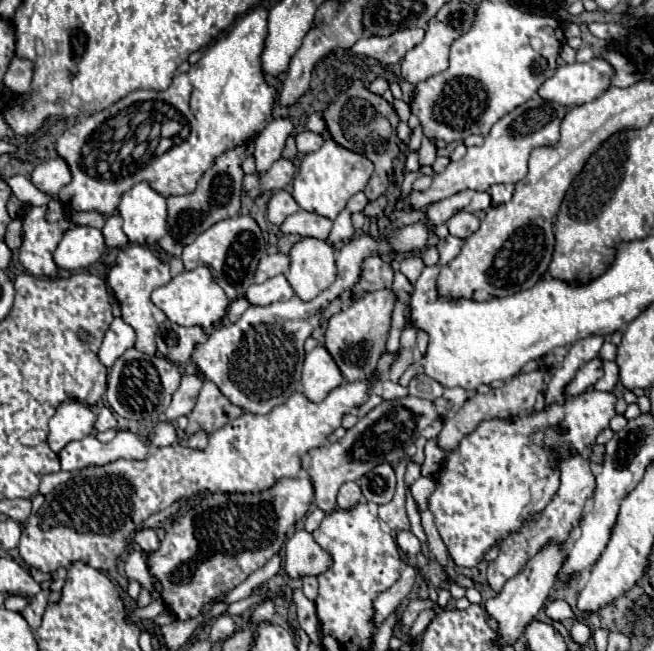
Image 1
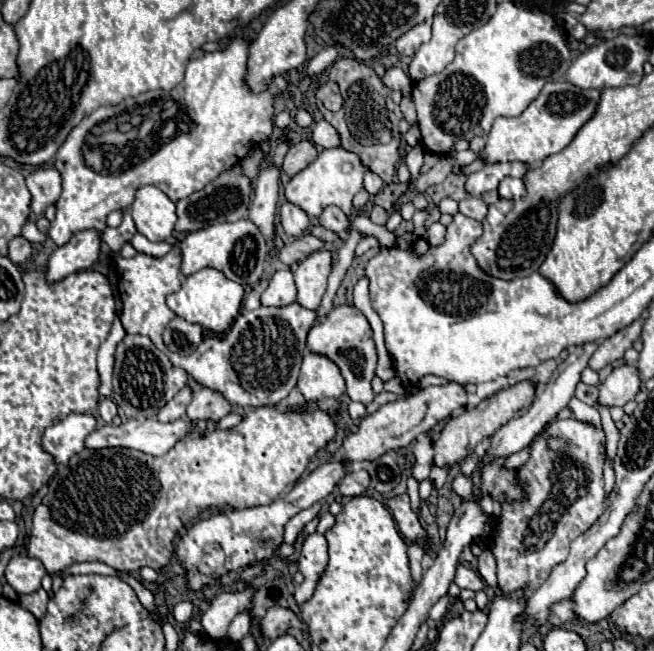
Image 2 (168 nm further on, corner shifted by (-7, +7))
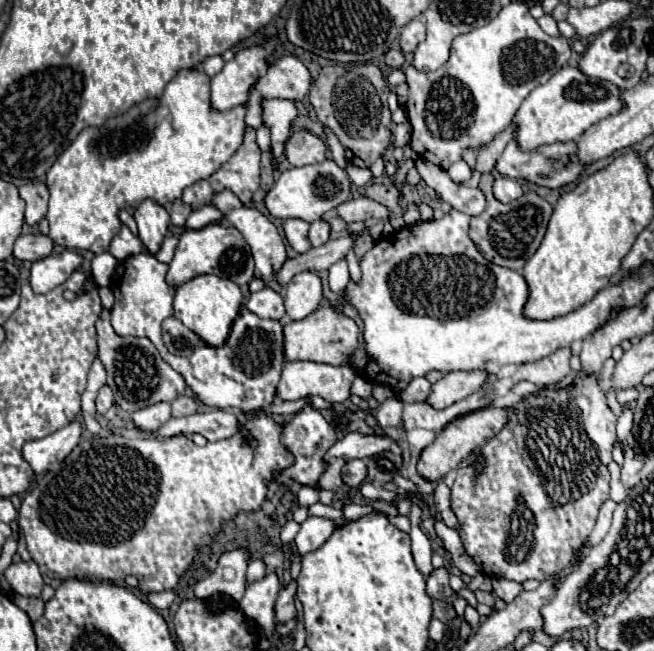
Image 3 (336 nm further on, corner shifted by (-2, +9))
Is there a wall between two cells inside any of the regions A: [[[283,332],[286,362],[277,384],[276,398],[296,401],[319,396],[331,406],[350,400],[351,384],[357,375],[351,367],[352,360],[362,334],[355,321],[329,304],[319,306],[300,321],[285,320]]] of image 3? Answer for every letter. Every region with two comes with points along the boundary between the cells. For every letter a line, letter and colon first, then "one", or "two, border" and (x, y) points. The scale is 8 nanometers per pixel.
A: two, border (286, 362), (288, 360), (300, 359), (313, 360), (335, 366), (345, 365), (350, 367)

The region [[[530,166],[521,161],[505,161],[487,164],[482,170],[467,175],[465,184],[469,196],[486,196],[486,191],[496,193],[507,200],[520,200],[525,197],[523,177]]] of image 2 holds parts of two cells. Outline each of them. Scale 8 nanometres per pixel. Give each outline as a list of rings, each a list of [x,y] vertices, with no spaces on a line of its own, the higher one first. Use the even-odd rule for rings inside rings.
[[[505,161],[487,164],[482,170],[467,175],[465,184],[469,196],[486,196],[486,191],[494,193],[499,183],[507,177],[523,178],[530,166],[521,161]]]
[[[513,177],[503,179],[495,191],[497,197],[507,200],[520,200],[525,197],[526,192],[523,178]]]

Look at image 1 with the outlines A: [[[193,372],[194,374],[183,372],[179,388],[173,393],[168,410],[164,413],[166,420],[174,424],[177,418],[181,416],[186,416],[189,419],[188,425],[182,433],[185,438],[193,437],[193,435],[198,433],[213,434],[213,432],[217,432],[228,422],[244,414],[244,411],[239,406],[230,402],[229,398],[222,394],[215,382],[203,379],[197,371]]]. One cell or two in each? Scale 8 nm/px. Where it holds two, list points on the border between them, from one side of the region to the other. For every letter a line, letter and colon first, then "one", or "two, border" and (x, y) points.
A: two, border (204, 379), (194, 406), (187, 416)

